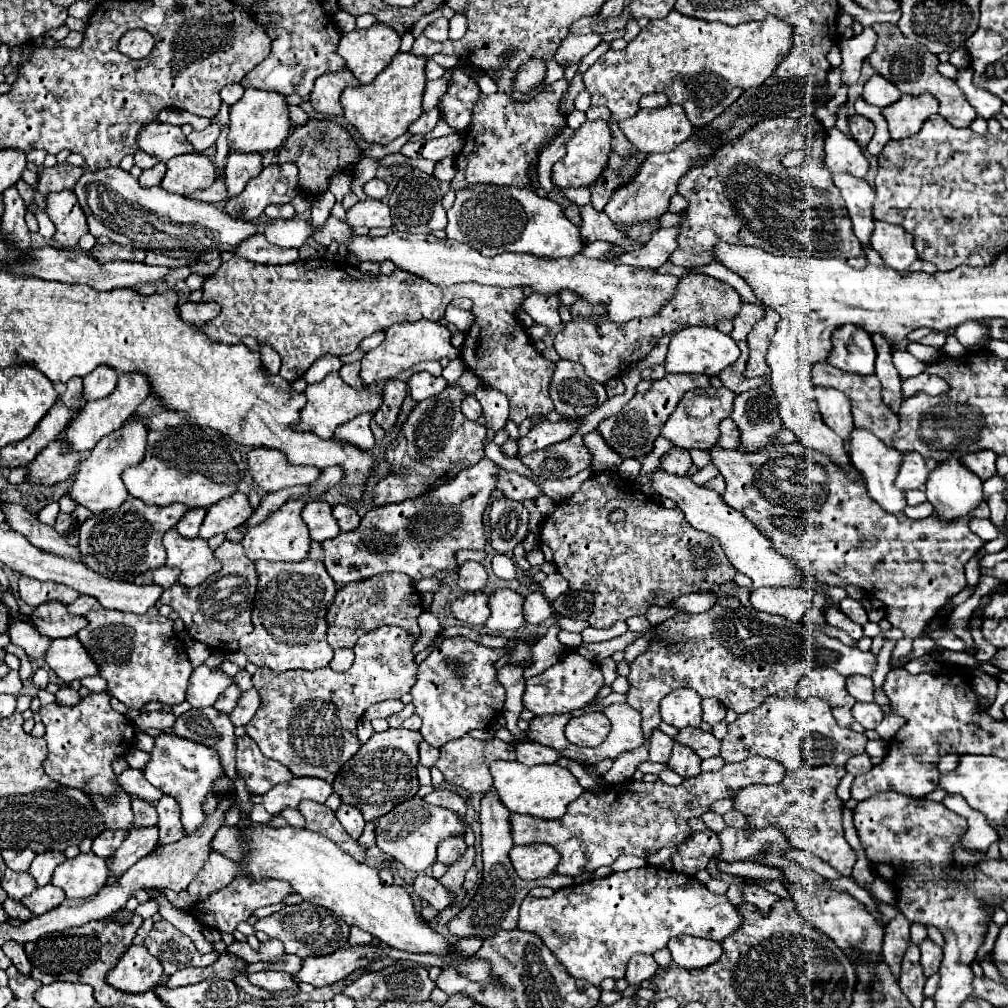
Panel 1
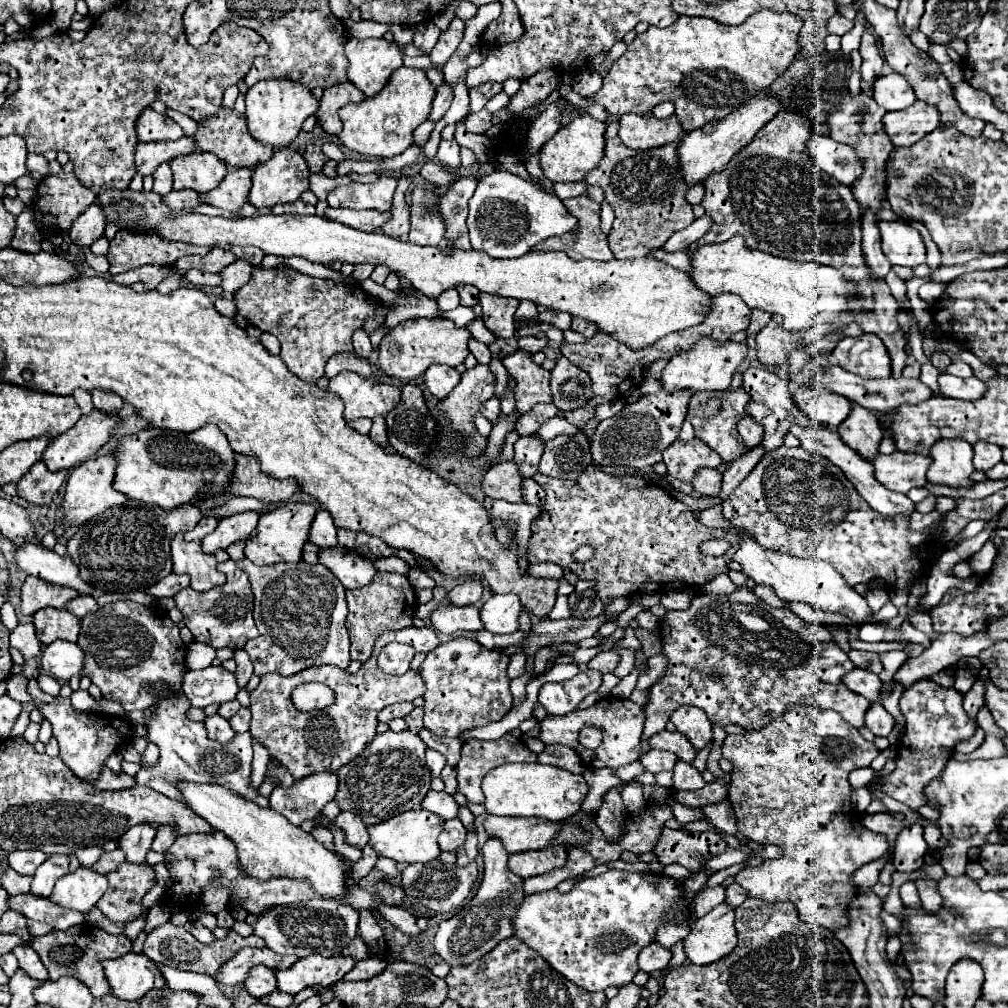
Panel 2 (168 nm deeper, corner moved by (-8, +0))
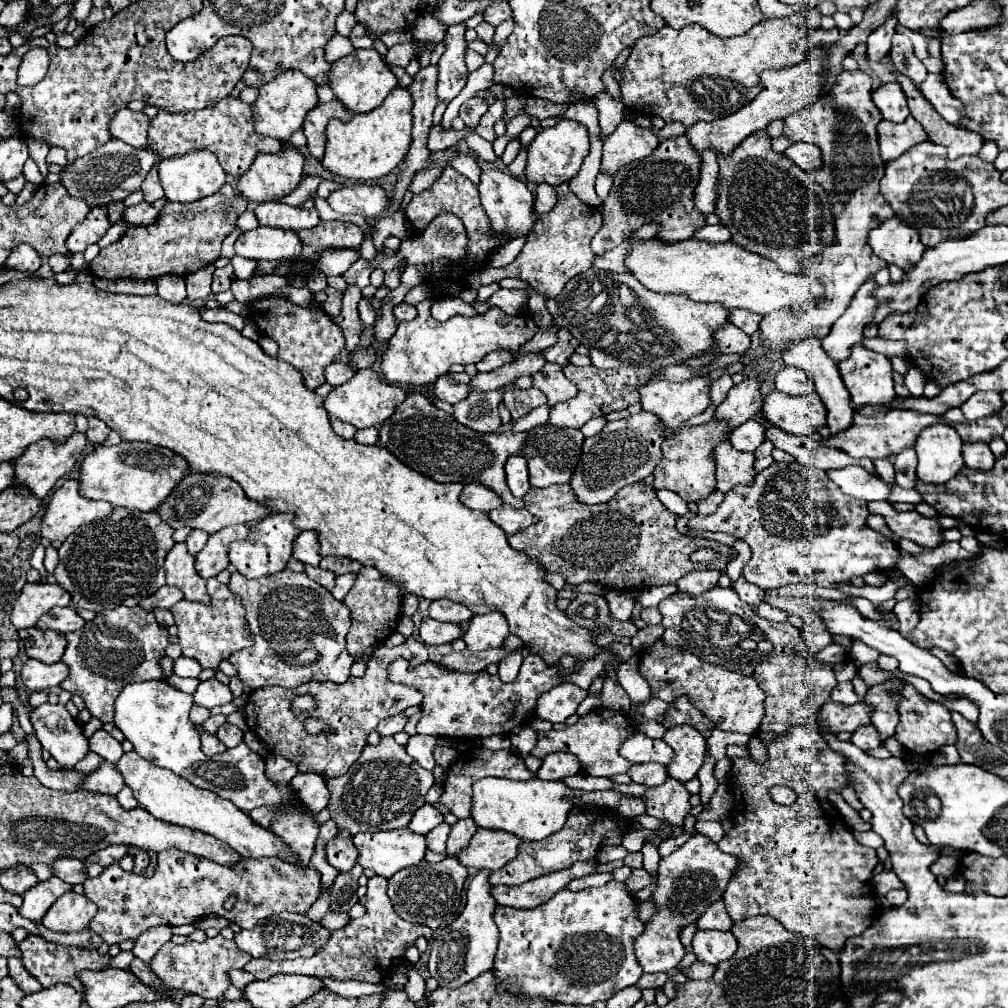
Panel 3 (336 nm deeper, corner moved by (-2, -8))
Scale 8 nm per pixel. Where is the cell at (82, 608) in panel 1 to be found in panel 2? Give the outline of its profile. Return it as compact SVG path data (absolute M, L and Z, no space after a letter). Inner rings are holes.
M79 596L79 598L75 598L75 600L71 600L69 604L67 604L67 610L71 612L71 614L75 614L77 618L83 618L83 616L87 616L89 612L97 612L99 610L99 604L97 604L97 600L93 598L93 596Z

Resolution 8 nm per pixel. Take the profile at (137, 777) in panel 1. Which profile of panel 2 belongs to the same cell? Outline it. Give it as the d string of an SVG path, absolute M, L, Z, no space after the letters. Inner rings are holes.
M103 768L101 772L101 780L97 780L97 784L93 784L95 788L103 788L103 790L123 790L123 788L133 788L137 782L133 776L129 774L115 774L111 768Z

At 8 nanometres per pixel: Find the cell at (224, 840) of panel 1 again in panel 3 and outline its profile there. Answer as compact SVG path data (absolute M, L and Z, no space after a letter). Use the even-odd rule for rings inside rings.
M165 850L159 852L157 856L157 868L155 874L151 878L145 876L135 876L131 872L125 872L119 864L107 866L103 870L101 876L97 878L87 878L83 882L83 894L95 902L97 906L97 914L91 920L89 928L95 930L103 942L107 942L109 946L119 944L127 938L135 940L139 934L143 934L145 930L153 928L153 926L181 926L181 924L193 924L195 920L215 914L215 916L223 916L229 922L235 922L239 928L253 928L259 920L279 914L279 912L299 912L305 914L309 910L309 906L319 898L319 880L321 874L315 868L297 868L291 866L279 858L247 858L245 864L237 864L237 868L229 868L229 866L221 866L215 864L211 860L181 852L181 850ZM237 894L237 904L233 906L233 910L225 910L223 902L231 896Z

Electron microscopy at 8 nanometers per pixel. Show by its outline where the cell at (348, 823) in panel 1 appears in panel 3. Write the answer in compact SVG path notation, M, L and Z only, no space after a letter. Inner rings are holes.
M339 832L337 838L327 842L327 862L337 868L339 872L349 872L355 866L357 860L357 848L351 844L351 834L349 832Z

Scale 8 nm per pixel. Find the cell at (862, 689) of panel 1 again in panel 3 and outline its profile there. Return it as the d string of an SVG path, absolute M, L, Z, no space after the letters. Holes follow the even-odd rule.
M839 682L831 694L833 702L839 702L839 704L855 704L859 702L859 696L853 692L853 684L851 682Z

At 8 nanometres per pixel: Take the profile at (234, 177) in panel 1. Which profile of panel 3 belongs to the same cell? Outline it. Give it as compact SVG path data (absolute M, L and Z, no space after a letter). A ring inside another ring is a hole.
M229 184L217 194L189 204L165 202L153 224L129 228L115 244L101 248L99 256L89 264L89 270L93 276L107 280L157 280L165 274L193 274L221 256L223 240L235 230L235 222L245 210L247 200L243 200L243 196L239 196Z

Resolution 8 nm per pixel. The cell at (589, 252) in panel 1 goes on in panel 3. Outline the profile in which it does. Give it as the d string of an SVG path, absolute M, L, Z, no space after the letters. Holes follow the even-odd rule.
M599 173L595 180L595 190L599 198L605 199L612 187L613 181L609 176Z

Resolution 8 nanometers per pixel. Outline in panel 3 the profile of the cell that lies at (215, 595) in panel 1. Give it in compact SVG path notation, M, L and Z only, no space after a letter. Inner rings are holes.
M215 578L207 580L207 592L211 596L211 604L205 606L201 602L181 600L171 608L171 614L177 624L177 638L183 656L195 658L203 668L217 670L221 660L227 660L233 652L239 652L253 644L249 634L249 624L245 620L245 608L241 600Z

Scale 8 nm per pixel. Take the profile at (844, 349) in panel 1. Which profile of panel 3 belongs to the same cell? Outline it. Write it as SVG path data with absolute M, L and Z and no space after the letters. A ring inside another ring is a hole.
M857 344L847 360L839 364L843 382L855 406L891 404L895 400L893 370L885 354L873 352Z

